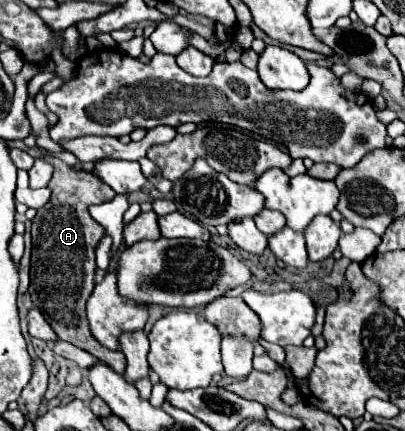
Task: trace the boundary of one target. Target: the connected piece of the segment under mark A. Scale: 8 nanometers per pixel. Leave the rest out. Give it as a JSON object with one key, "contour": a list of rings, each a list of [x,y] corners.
{"contour":[[[44,158],[54,166],[54,176],[48,184],[52,198],[42,206],[32,220],[32,268],[30,268],[30,296],[34,306],[44,314],[46,322],[54,328],[60,340],[66,340],[92,356],[106,362],[114,372],[124,374],[126,358],[120,350],[108,350],[92,338],[88,318],[86,318],[86,300],[94,290],[94,272],[96,258],[94,250],[104,238],[106,230],[90,216],[88,208],[92,204],[108,202],[116,192],[100,182],[94,174],[70,168],[58,158]]]}

